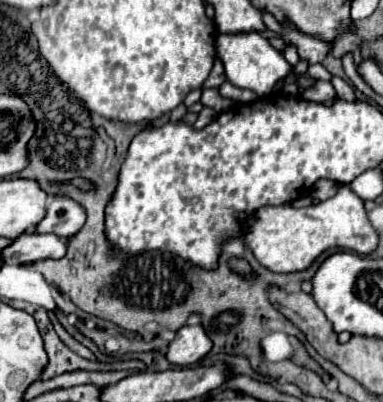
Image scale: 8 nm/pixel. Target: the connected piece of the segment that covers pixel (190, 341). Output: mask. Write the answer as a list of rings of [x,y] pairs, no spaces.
[[[190,323],[176,331],[174,341],[170,341],[170,345],[168,345],[166,359],[172,365],[186,367],[186,365],[198,363],[210,349],[212,349],[212,341],[204,333],[202,325]]]

